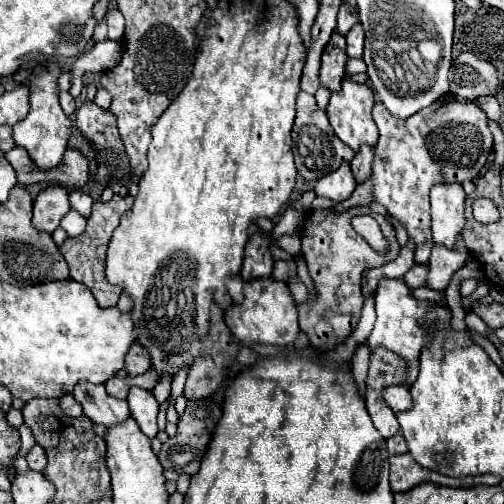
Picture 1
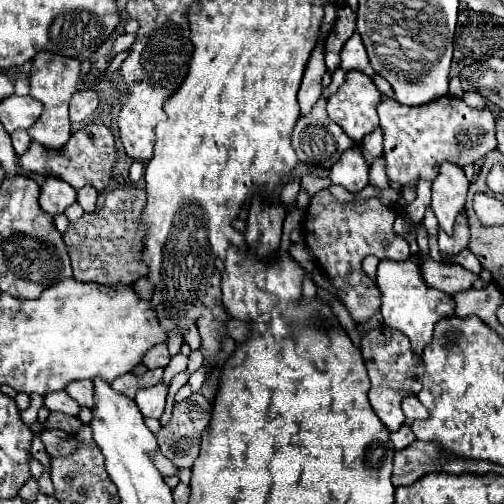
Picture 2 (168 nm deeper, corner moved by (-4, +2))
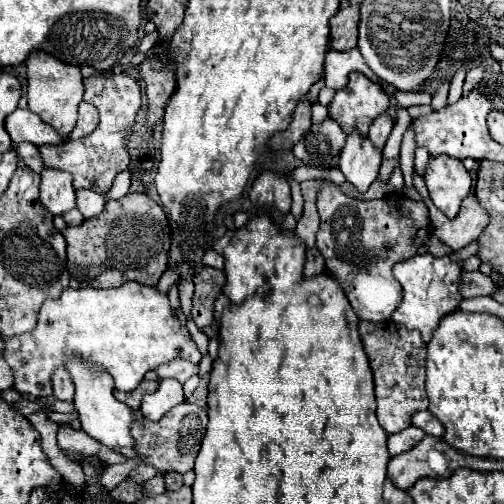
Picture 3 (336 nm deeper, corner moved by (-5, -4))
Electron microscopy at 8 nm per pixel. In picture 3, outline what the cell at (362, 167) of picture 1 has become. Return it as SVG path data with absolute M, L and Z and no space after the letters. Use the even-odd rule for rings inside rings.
M382 114L382 116L378 116L378 118L372 122L368 138L372 140L372 144L374 144L378 150L384 148L384 144L386 144L386 140L388 140L388 134L390 134L392 126L394 126L394 120L392 120L388 114Z

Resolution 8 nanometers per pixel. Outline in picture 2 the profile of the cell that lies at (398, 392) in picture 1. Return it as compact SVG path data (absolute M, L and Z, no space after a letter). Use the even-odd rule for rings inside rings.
M407 396L403 398L403 412L409 420L427 420L429 418L429 412L427 408L421 406L421 402L415 398L415 396Z

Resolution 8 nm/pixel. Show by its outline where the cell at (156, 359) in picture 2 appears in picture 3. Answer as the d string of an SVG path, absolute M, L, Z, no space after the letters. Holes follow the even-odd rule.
M176 358L176 360L172 360L172 362L160 364L160 366L156 368L156 374L158 374L160 380L164 380L164 378L174 378L174 380L178 380L180 384L184 384L192 374L198 374L198 366L192 364L192 362L188 362L188 360L184 360L184 358Z

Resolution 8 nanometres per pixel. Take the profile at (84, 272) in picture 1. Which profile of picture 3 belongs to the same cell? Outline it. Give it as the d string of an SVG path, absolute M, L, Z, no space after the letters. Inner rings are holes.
M130 192L120 200L108 200L100 216L80 226L62 230L68 244L70 288L116 288L128 280L156 286L166 270L170 228L166 212L142 192Z

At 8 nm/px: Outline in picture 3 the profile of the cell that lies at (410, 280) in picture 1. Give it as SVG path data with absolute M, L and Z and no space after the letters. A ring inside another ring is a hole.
M462 272L458 288L462 298L474 298L490 296L496 290L496 284L490 280L490 276L484 276L482 272Z

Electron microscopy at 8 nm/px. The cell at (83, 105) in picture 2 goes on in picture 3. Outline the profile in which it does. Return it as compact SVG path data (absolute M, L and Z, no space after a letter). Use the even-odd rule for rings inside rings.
M82 102L80 108L78 108L78 124L70 132L70 138L84 138L84 136L88 136L96 128L98 122L100 120L98 120L96 108L92 104L88 104L88 102Z

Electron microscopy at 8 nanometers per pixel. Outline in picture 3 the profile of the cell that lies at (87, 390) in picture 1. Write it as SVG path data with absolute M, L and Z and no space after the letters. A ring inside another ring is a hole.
M58 368L52 376L52 386L54 386L54 398L72 402L74 400L74 384L72 378L68 376L66 368Z

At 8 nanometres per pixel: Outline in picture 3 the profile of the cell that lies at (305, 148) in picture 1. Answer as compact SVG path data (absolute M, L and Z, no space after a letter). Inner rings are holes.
M326 118L322 124L312 124L302 140L292 148L292 152L308 166L336 168L336 156L344 148L344 142L346 134L340 130L340 126L332 118Z

